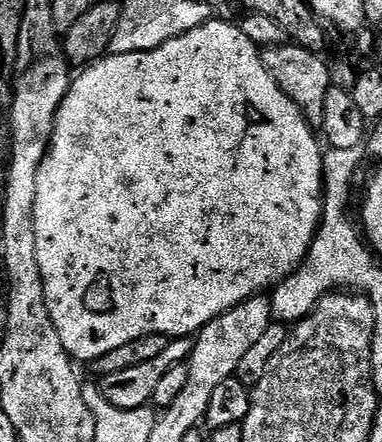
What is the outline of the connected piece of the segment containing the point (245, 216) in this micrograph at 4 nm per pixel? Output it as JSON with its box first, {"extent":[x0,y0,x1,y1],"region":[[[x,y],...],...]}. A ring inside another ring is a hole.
{"extent":[35,20,325,364],"region":[[[210,20],[199,28],[191,28],[191,32],[187,32],[175,40],[167,40],[167,44],[154,50],[131,52],[130,54],[108,53],[104,58],[98,58],[96,62],[89,63],[78,74],[81,75],[78,78],[76,75],[70,81],[67,96],[57,109],[53,135],[49,141],[49,151],[39,168],[39,185],[38,191],[35,192],[35,252],[39,255],[39,272],[43,272],[45,295],[51,312],[51,320],[55,324],[55,332],[59,332],[59,340],[63,340],[63,348],[69,353],[70,358],[78,363],[92,364],[99,356],[107,356],[107,352],[112,352],[115,348],[123,348],[123,344],[131,344],[131,340],[139,340],[139,336],[165,334],[172,340],[196,335],[209,321],[215,320],[220,314],[233,310],[249,298],[258,297],[262,292],[265,292],[265,289],[268,291],[270,288],[276,287],[277,283],[285,281],[289,275],[297,272],[298,266],[304,262],[307,252],[311,248],[314,236],[317,235],[317,225],[321,222],[321,208],[325,193],[323,146],[319,138],[319,143],[317,143],[317,138],[313,135],[316,134],[314,127],[309,125],[309,121],[305,119],[300,108],[279,88],[279,84],[263,64],[261,50],[254,42],[247,40],[240,25],[229,20]]]}

